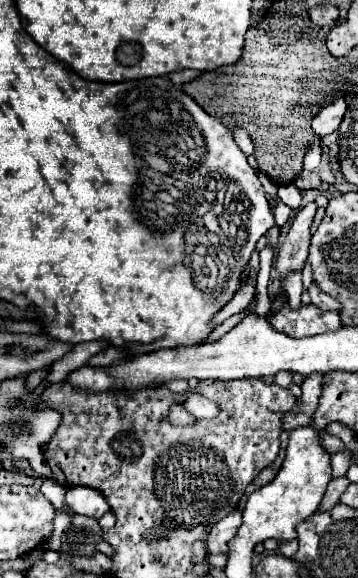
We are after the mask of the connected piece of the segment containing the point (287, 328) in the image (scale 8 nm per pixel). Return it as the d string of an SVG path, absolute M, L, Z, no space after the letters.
M284 303L282 313L276 313L276 317L272 317L272 321L268 323L290 337L308 337L342 327L340 315L336 311L322 311L312 303L306 307L302 305L298 311L292 311L288 303Z

